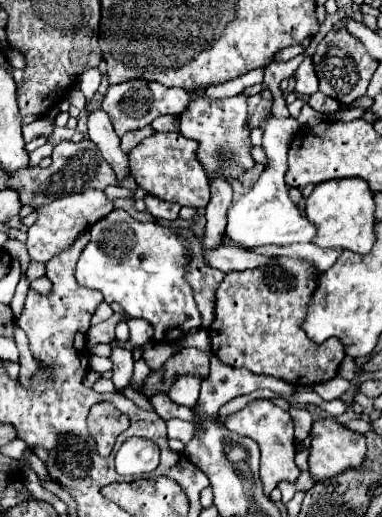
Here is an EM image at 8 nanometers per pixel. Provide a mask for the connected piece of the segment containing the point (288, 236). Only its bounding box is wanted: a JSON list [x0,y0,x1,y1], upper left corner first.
[227,113,317,247]

